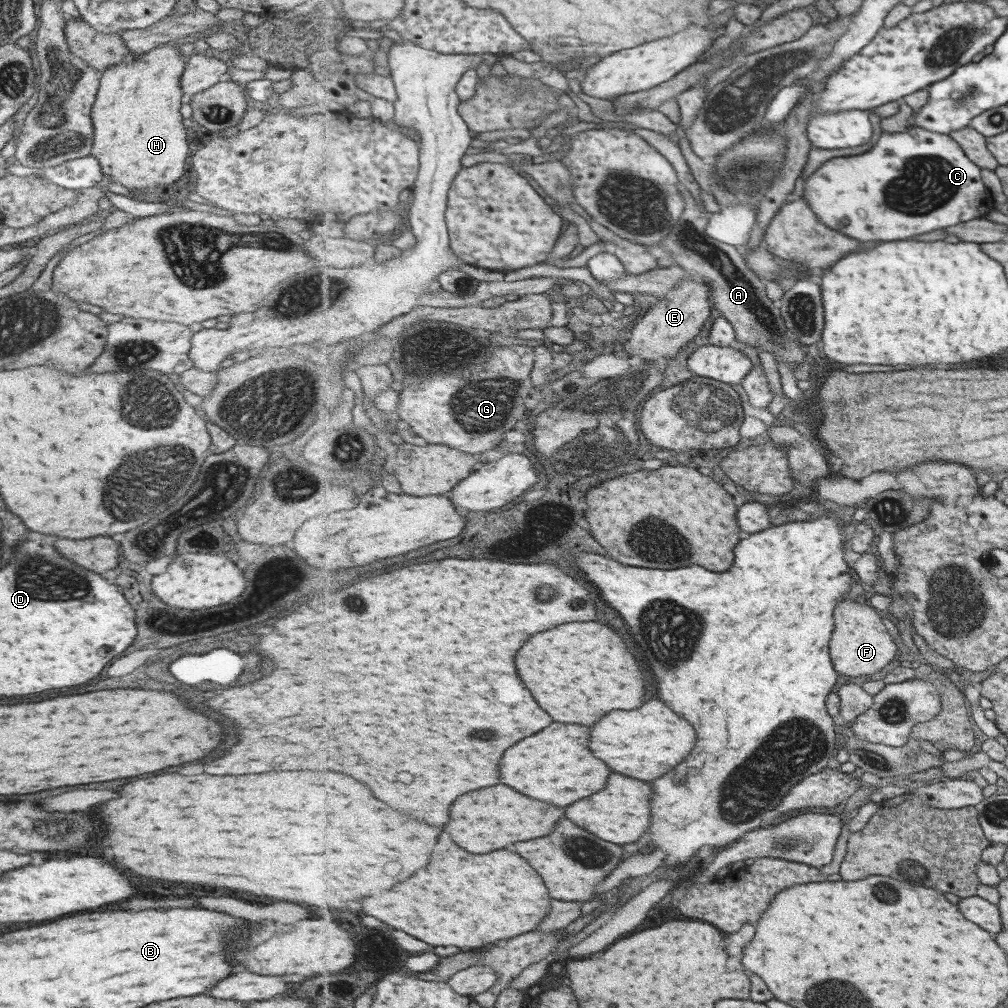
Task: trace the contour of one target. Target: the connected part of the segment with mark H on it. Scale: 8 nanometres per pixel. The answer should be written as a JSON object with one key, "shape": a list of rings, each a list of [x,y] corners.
{"shape":[[[158,44],[147,52],[136,55],[134,60],[120,62],[106,68],[99,74],[99,84],[92,104],[90,119],[93,127],[90,155],[98,160],[102,176],[109,176],[110,182],[117,182],[129,191],[142,191],[153,186],[167,186],[183,174],[189,158],[185,141],[185,127],[179,113],[181,106],[180,74],[185,62],[178,49],[171,45]]]}

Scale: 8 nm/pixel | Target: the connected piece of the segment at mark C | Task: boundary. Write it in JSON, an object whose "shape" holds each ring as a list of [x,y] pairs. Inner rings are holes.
{"shape":[[[915,126],[907,132],[884,132],[880,141],[863,154],[827,160],[810,178],[805,179],[803,190],[802,198],[811,205],[815,216],[819,214],[823,224],[863,242],[905,240],[933,230],[943,230],[985,217],[985,212],[991,208],[980,165],[968,157],[968,153],[951,135]]]}

